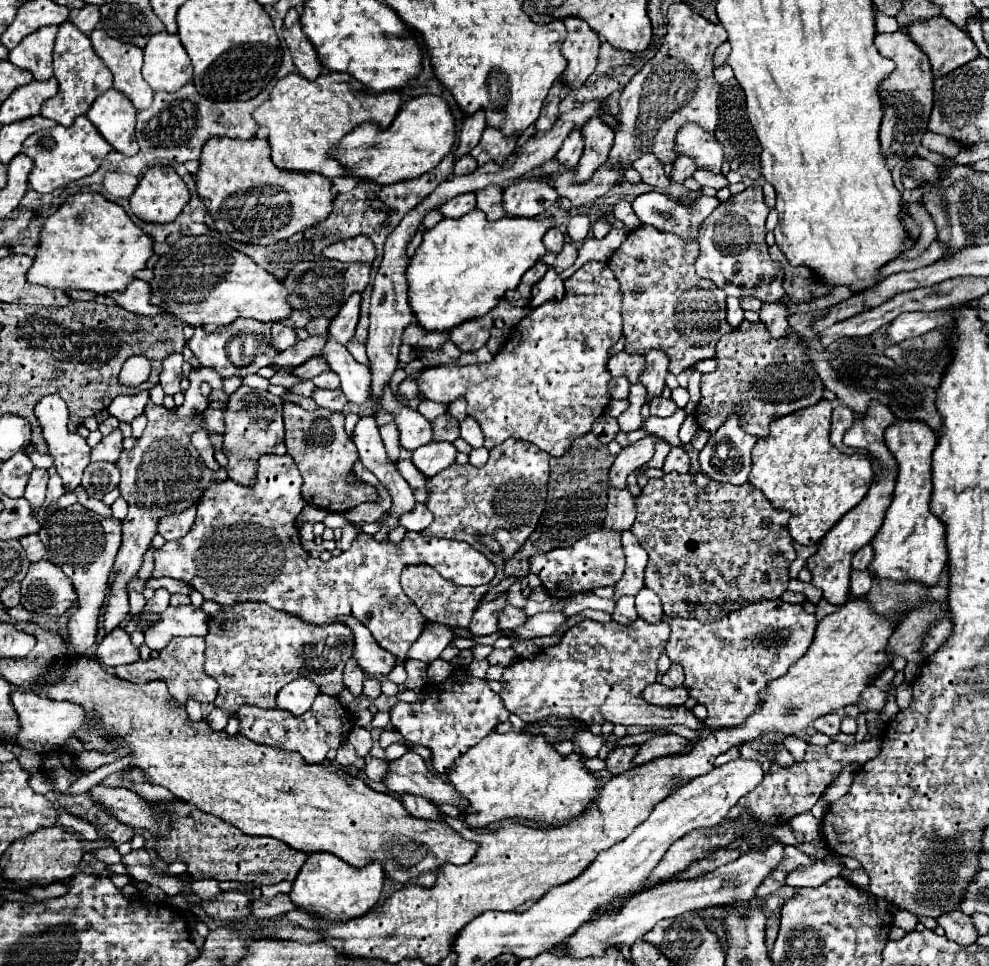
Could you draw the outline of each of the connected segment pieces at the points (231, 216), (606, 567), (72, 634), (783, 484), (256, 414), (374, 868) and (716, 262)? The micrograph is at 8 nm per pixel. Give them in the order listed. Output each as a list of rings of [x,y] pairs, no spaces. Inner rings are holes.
[[[211,137],[199,157],[199,169],[195,173],[197,193],[203,199],[209,215],[215,221],[215,229],[229,235],[233,241],[249,245],[273,245],[289,239],[291,235],[325,221],[331,213],[331,181],[317,173],[293,173],[273,165],[269,157],[269,143],[265,139],[237,141],[229,137]]]
[[[599,529],[579,539],[571,547],[533,555],[529,559],[529,569],[541,579],[543,587],[547,589],[550,596],[555,598],[568,598],[573,593],[583,593],[583,591],[593,591],[597,587],[615,585],[621,579],[623,569],[625,569],[625,555],[619,541],[621,541],[621,535],[617,535],[615,531]]]
[[[73,503],[57,513],[53,513],[41,527],[39,537],[47,549],[47,559],[57,563],[65,575],[77,587],[77,611],[69,621],[69,649],[73,653],[81,653],[95,643],[97,635],[97,619],[99,609],[107,595],[107,579],[113,569],[115,555],[121,547],[121,521],[119,519],[101,519],[97,513],[81,507],[81,503]]]
[[[831,401],[785,415],[773,421],[769,439],[759,439],[753,447],[749,483],[763,491],[773,507],[789,511],[789,533],[799,545],[815,545],[823,535],[859,501],[873,483],[873,467],[867,455],[845,455],[829,441]]]
[[[239,387],[229,403],[225,413],[225,455],[229,459],[227,473],[229,479],[239,485],[253,485],[257,475],[257,459],[265,453],[285,455],[283,445],[283,401],[269,393],[269,399],[261,399],[251,387]]]
[[[329,853],[309,855],[305,867],[301,867],[301,875],[293,881],[293,889],[289,893],[295,907],[305,909],[311,915],[323,917],[325,921],[349,921],[357,919],[377,905],[381,889],[383,889],[383,867],[379,863],[371,863],[369,867],[355,869],[345,865],[341,859]]]
[[[751,185],[743,193],[733,195],[727,203],[721,203],[699,231],[701,253],[697,257],[697,275],[711,279],[727,295],[743,297],[751,295],[761,301],[781,301],[783,291],[783,269],[769,257],[765,243],[765,219],[769,209],[763,201],[761,185]]]

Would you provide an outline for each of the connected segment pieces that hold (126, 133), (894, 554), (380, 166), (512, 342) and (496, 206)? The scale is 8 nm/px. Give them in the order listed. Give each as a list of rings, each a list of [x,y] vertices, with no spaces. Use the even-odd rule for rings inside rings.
[[[117,89],[105,91],[87,111],[89,121],[105,137],[105,141],[123,155],[137,155],[139,151],[135,141],[135,115],[137,109],[133,103]]]
[[[897,421],[885,431],[885,443],[899,465],[899,475],[895,483],[893,503],[885,513],[885,521],[871,541],[873,561],[869,563],[869,573],[879,579],[893,581],[917,581],[921,585],[937,585],[945,565],[947,547],[943,535],[943,523],[929,511],[931,501],[931,453],[937,445],[935,433],[925,427],[925,423]]]
[[[421,95],[421,97],[405,101],[401,105],[397,117],[393,119],[393,123],[387,129],[379,129],[379,125],[371,123],[371,121],[361,123],[351,133],[347,133],[337,143],[337,147],[333,147],[329,151],[329,155],[345,167],[349,177],[357,177],[357,179],[371,181],[377,185],[391,185],[391,183],[405,181],[405,179],[417,179],[423,173],[429,173],[451,151],[453,143],[455,143],[455,121],[453,121],[453,115],[449,111],[447,101],[437,97],[437,95]]]
[[[585,263],[573,273],[571,279],[565,281],[565,293],[577,295],[569,295],[569,299],[557,303],[557,307],[545,303],[533,309],[517,327],[513,327],[491,363],[447,363],[423,371],[419,379],[423,397],[445,405],[463,397],[467,401],[467,415],[473,417],[483,429],[485,449],[493,449],[507,437],[515,437],[537,445],[551,457],[563,457],[577,437],[591,431],[591,425],[599,415],[605,413],[605,407],[611,401],[607,391],[611,375],[605,371],[605,363],[609,361],[611,345],[621,337],[621,291],[619,281],[607,263]]]
[[[489,185],[475,193],[477,209],[483,211],[489,221],[497,221],[497,219],[505,217],[503,205],[501,205],[501,195],[503,195],[503,191],[497,185]]]

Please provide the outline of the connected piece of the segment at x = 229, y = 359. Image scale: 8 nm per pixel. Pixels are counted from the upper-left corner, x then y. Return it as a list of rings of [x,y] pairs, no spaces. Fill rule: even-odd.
[[[237,319],[225,329],[217,329],[213,333],[195,329],[195,335],[189,341],[189,349],[199,359],[201,367],[215,369],[223,377],[241,377],[249,373],[257,373],[261,367],[269,367],[277,351],[269,343],[269,323],[253,321],[253,319]]]

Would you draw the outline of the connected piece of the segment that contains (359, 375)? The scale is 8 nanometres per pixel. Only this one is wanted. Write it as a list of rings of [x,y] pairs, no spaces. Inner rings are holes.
[[[327,339],[319,357],[323,357],[329,369],[339,375],[341,389],[351,403],[361,405],[369,401],[369,367],[357,363],[345,345]]]

